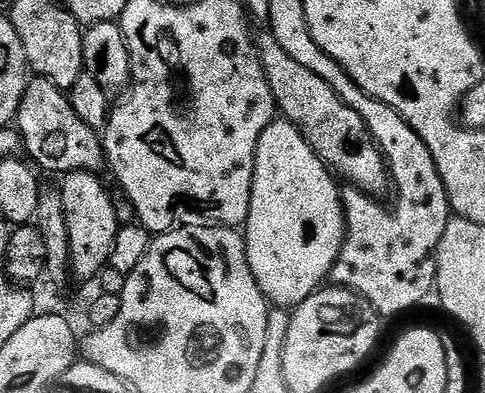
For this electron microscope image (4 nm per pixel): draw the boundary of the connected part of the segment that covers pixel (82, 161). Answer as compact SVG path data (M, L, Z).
M36 75L27 82L18 108L16 128L22 137L27 156L50 173L65 175L72 170L98 173L105 166L105 153L99 132L88 127L72 110L69 96L63 90L43 77Z

